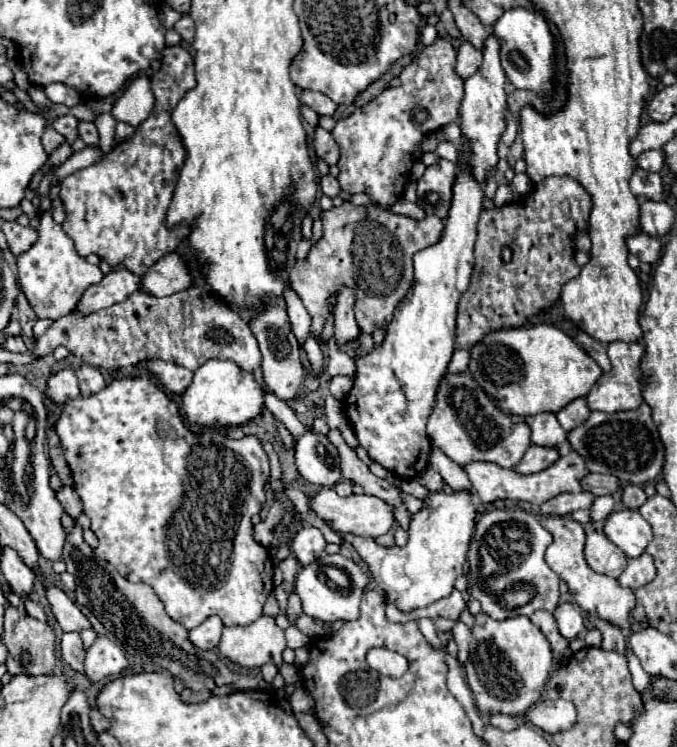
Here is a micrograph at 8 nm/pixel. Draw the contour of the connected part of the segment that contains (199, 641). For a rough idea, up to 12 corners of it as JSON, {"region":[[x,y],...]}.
{"region":[[210,616],[188,632],[200,650],[212,650],[222,636],[222,620]]}

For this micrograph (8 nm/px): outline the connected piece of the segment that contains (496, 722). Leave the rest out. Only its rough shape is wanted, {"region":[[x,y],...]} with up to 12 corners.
{"region":[[494,714],[488,722],[500,730],[514,730],[522,724],[520,716]]}

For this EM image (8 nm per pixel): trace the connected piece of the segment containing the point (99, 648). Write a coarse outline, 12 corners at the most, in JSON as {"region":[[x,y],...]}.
{"region":[[106,636],[86,652],[86,676],[100,682],[128,668],[124,652]]}

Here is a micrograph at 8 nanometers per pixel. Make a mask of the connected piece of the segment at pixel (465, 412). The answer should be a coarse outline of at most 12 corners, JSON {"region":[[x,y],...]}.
{"region":[[468,372],[444,374],[426,430],[460,466],[514,468],[528,424]]}

